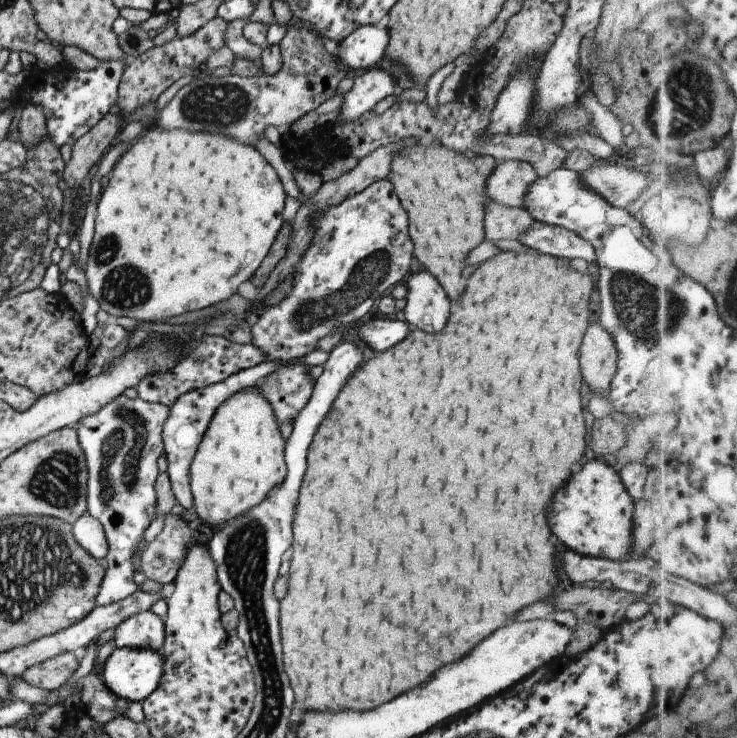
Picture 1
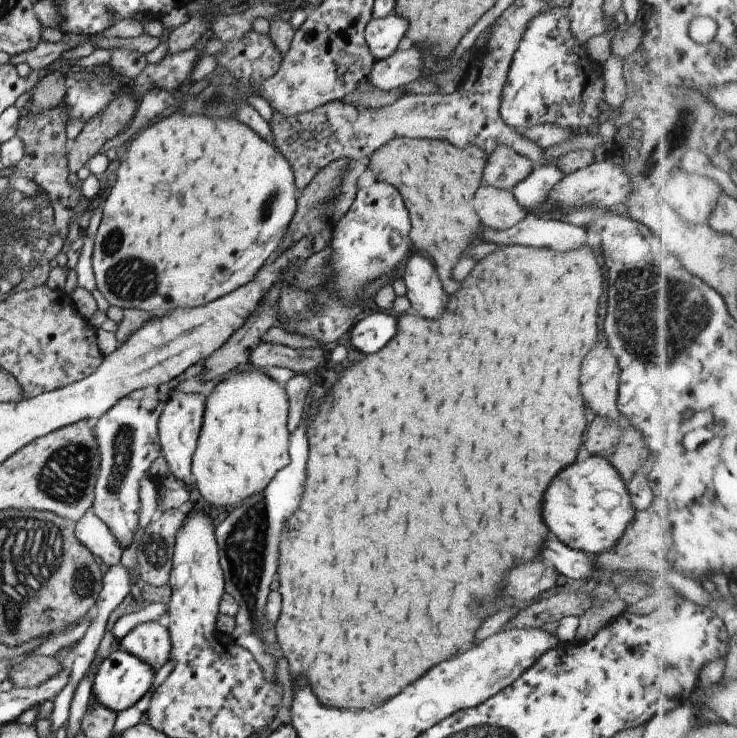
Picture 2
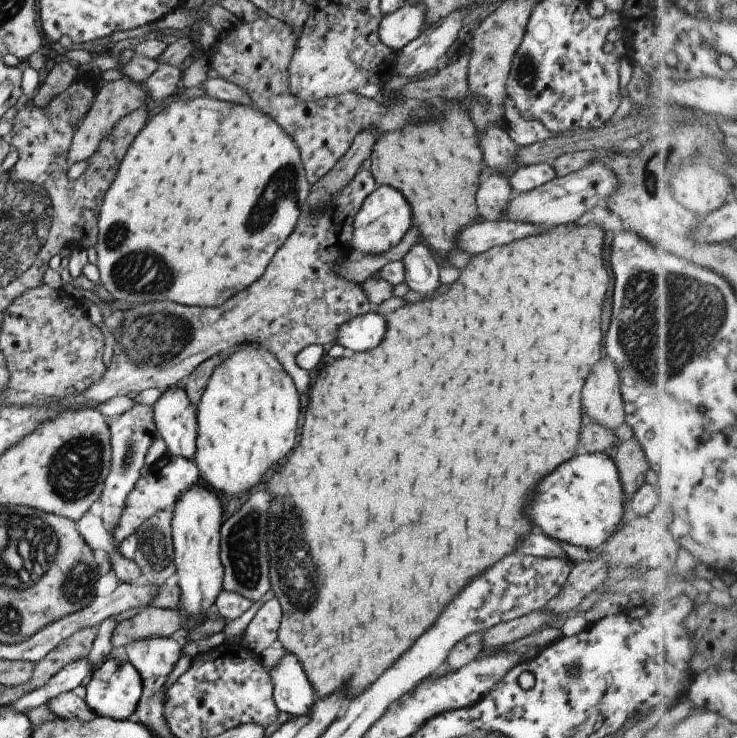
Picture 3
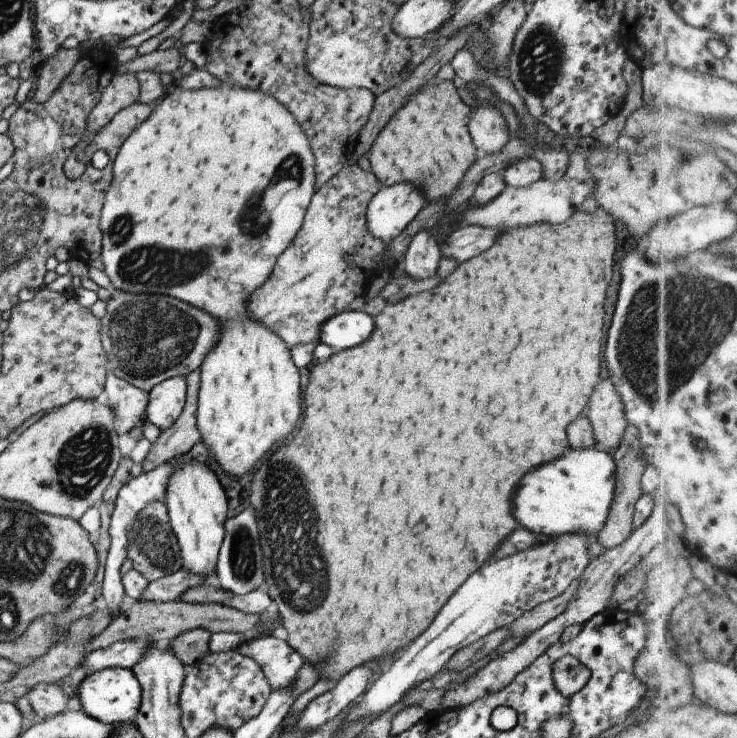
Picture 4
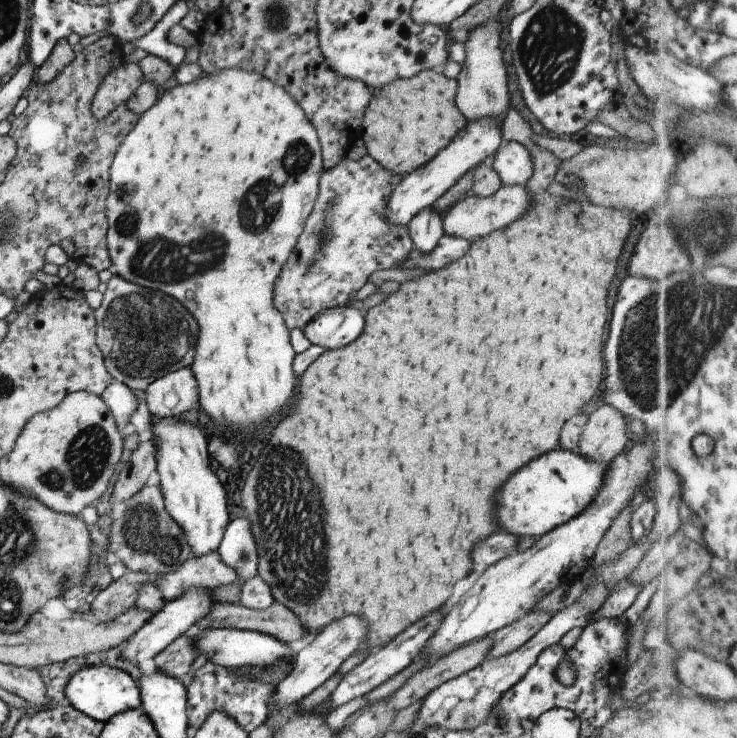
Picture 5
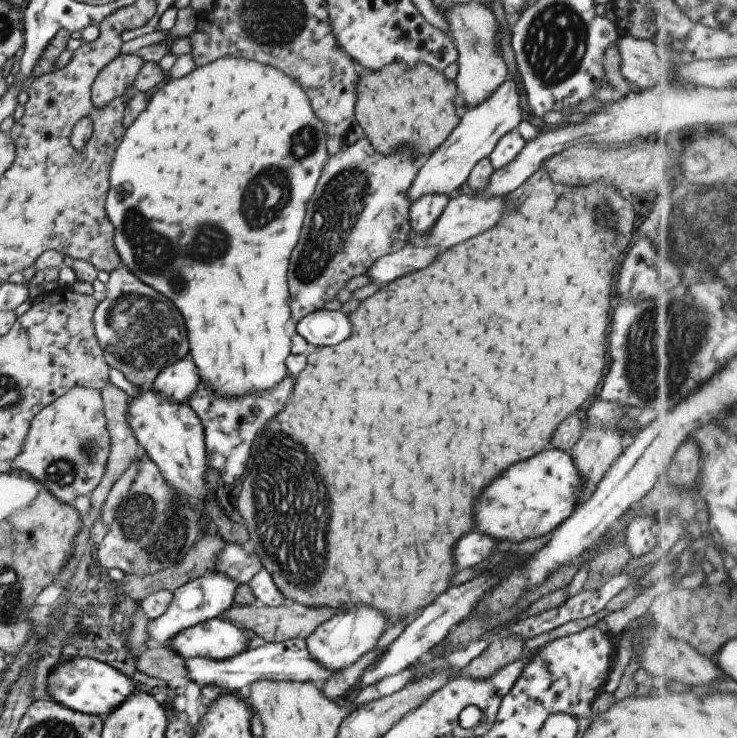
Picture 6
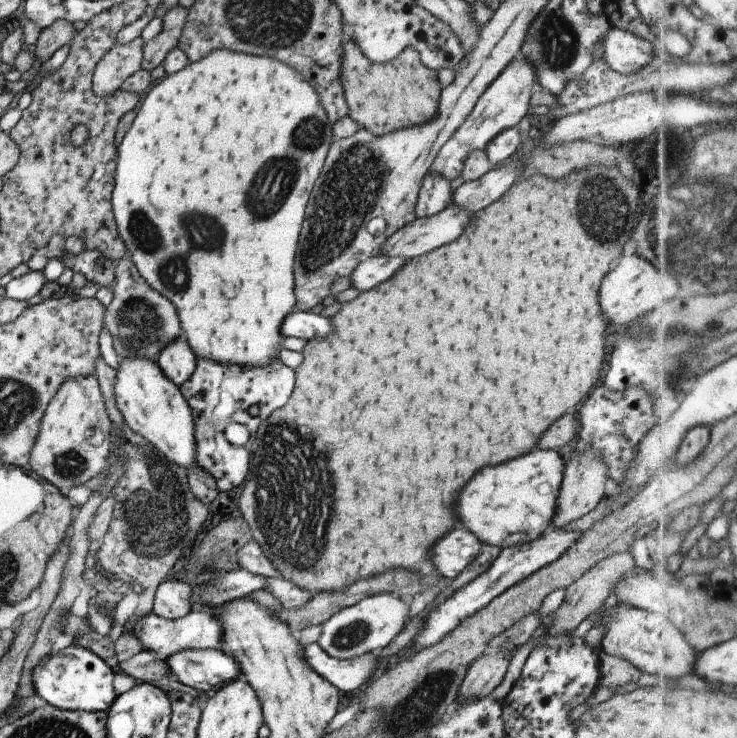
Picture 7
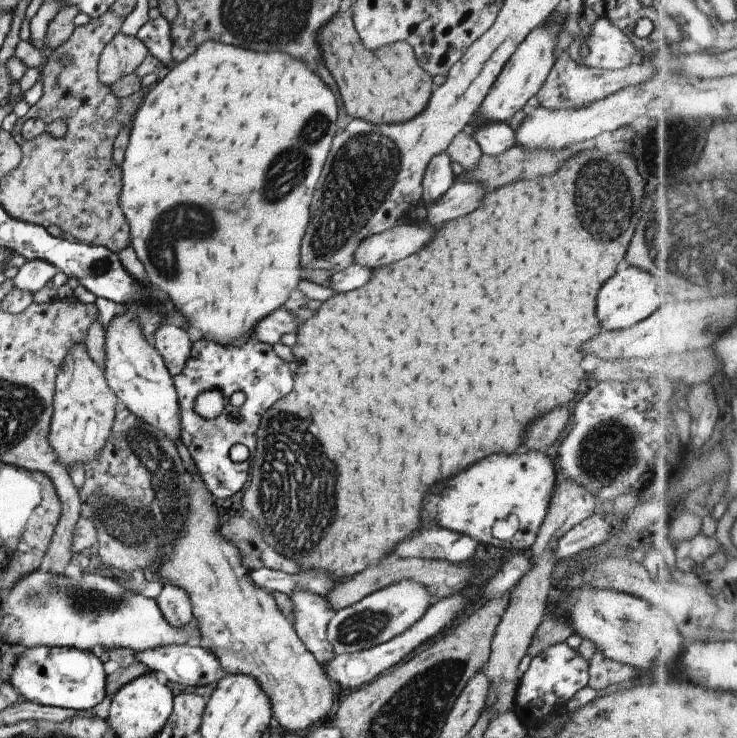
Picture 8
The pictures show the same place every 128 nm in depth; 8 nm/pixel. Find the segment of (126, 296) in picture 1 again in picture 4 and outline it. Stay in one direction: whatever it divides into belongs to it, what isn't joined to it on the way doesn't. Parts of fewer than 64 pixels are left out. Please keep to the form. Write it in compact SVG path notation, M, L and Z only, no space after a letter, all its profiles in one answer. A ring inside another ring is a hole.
M219 82L214 88L198 88L196 90L176 90L156 102L150 116L132 131L132 134L124 140L118 154L112 162L112 182L106 193L100 215L100 228L103 239L100 257L104 264L104 272L108 275L112 288L122 292L136 292L146 294L168 294L176 296L182 302L188 302L196 308L206 310L210 316L214 316L220 322L220 340L204 356L204 362L200 366L200 388L197 392L197 426L201 441L208 444L209 452L212 452L218 466L228 474L242 478L268 450L276 448L278 444L286 442L286 438L294 432L298 426L300 414L302 414L302 396L300 396L300 380L305 375L294 364L292 352L286 346L286 342L278 336L278 332L266 328L262 322L248 319L248 300L252 292L262 288L266 280L270 278L278 256L294 242L298 234L312 196L317 191L316 187L316 158L312 152L310 136L302 130L300 122L294 118L294 114L274 100L273 96L265 95L259 89L242 88L234 86L230 82Z

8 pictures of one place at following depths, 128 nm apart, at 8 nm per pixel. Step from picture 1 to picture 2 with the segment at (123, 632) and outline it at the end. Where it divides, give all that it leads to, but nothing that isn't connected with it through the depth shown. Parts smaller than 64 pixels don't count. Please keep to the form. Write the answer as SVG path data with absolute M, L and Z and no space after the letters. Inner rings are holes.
M148 621L135 626L118 642L132 656L148 662L155 673L170 660L170 633L158 621Z

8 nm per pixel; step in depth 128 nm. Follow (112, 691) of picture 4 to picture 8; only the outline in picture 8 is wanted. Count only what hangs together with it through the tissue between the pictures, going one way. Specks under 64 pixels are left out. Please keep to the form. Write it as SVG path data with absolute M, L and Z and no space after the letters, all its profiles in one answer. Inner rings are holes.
M28 647L16 660L10 672L10 684L28 702L38 706L60 707L79 712L92 710L108 698L106 676L108 672L100 657L92 651L72 647Z

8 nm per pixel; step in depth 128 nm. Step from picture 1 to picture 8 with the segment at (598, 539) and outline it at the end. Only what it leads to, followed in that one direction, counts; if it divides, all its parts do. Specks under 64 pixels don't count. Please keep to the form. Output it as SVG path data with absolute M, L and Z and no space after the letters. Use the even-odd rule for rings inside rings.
M522 452L522 454L494 454L478 464L466 468L452 480L438 484L426 494L422 520L424 524L436 522L440 528L447 528L476 539L482 545L505 547L511 552L530 549L536 540L540 525L546 518L547 508L556 486L556 470L546 454ZM506 516L518 516L519 528L505 543L494 538L492 526L496 520L506 520Z

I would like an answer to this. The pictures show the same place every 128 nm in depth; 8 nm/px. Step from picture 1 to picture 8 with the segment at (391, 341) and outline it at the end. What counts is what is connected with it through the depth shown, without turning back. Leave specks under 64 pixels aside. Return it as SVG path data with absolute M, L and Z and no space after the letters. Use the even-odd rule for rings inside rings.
M280 308L270 312L264 320L258 320L251 338L258 343L264 342L264 344L273 345L280 341L284 334L298 330L300 324L300 320L294 316L294 313Z

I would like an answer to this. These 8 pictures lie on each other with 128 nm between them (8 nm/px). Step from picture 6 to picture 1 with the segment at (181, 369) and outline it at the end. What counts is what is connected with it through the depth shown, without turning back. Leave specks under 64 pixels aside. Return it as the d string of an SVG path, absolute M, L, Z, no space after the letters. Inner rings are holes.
M272 360L257 364L230 375L226 380L211 384L203 389L187 392L185 395L179 396L178 400L169 407L168 418L166 418L162 428L162 440L168 463L167 473L172 486L172 494L182 508L192 508L194 498L190 486L189 468L216 408L234 392L240 392L240 390L250 388L250 386L257 386L266 375L272 374L272 372L274 372Z

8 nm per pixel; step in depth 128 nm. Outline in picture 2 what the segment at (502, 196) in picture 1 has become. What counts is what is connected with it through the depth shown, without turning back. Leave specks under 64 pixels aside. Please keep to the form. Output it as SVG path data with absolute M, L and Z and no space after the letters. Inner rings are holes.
M498 146L488 155L483 170L483 182L500 190L511 191L532 172L534 166L529 158L514 152L513 148Z

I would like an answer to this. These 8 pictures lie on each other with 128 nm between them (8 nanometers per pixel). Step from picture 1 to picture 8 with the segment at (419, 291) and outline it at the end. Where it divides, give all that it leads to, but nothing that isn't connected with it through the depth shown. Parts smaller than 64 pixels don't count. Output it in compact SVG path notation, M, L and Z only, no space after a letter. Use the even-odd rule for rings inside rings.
M447 151L430 160L426 167L421 184L421 200L424 204L432 204L455 183L458 170L453 165Z

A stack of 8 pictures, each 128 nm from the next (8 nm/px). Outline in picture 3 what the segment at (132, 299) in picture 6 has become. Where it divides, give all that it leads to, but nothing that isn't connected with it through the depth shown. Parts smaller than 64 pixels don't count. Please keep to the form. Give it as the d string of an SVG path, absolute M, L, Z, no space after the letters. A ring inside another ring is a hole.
M359 170L356 173L356 176L350 180L350 184L346 184L346 188L342 188L340 192L336 192L336 194L332 196L332 200L330 200L330 204L326 204L326 208L318 208L318 212L303 211L296 223L294 232L290 234L288 240L286 240L286 242L278 249L278 252L274 254L270 264L268 264L268 268L266 268L266 272L264 272L264 274L262 274L262 276L256 280L252 286L248 286L246 290L238 292L236 296L232 296L230 300L226 300L222 306L188 308L188 306L180 306L180 304L174 304L174 302L152 302L152 304L144 304L144 302L142 302L142 304L130 304L129 308L123 311L124 319L121 327L109 330L114 336L116 343L113 346L113 356L110 366L106 369L104 376L102 376L102 380L94 382L92 386L88 386L88 388L82 392L82 396L86 398L86 402L84 402L84 404L70 404L70 406L64 406L62 410L69 410L70 408L72 408L72 410L78 410L79 408L96 408L98 404L102 404L102 402L106 402L106 400L110 400L110 398L114 398L114 396L126 395L128 392L139 393L142 392L142 390L148 390L148 388L164 389L176 385L179 380L190 376L190 373L195 368L198 368L198 365L202 364L205 360L208 360L221 352L228 352L228 350L232 350L234 346L239 345L240 343L257 343L260 344L264 350L274 352L274 356L278 358L278 362L284 366L288 376L294 380L294 386L298 388L298 394L304 394L304 392L308 390L308 386L310 386L310 374L308 371L305 371L298 366L298 363L296 362L296 355L298 352L310 345L328 346L328 344L332 344L335 340L335 334L338 334L338 326L340 326L340 324L344 324L344 322L348 322L348 320L356 318L356 316L370 313L370 302L367 300L363 285L347 280L337 274L336 270L338 266L340 269L340 259L346 258L346 256L348 257L352 251L352 248L350 247L350 238L352 238L352 230L354 230L354 226L352 226L352 224L354 224L354 217L358 214L359 208L362 208L362 203L366 200L366 196L371 192L374 192L376 187L377 184L371 170Z

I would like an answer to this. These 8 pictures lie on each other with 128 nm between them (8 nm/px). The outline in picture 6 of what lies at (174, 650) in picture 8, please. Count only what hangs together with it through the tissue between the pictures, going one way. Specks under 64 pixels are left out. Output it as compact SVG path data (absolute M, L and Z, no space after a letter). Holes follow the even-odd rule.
M292 638L281 643L265 643L261 647L245 650L232 658L224 658L224 660L212 660L212 658L204 658L204 656L186 658L186 670L188 670L189 678L194 680L200 689L205 686L218 686L218 688L241 692L247 691L251 684L258 680L313 681L323 684L337 672L336 670L326 670L310 656L304 638Z

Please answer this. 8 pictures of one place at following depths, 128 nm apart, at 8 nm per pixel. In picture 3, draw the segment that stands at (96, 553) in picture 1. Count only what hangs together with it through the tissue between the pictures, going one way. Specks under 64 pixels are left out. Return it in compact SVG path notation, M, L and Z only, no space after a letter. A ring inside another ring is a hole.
M88 511L76 523L76 526L84 542L93 551L102 549L103 552L108 554L110 566L112 566L112 570L121 582L130 584L140 576L141 570L134 564L133 560L126 560L122 556L118 546L114 544L114 536L106 530L100 516Z

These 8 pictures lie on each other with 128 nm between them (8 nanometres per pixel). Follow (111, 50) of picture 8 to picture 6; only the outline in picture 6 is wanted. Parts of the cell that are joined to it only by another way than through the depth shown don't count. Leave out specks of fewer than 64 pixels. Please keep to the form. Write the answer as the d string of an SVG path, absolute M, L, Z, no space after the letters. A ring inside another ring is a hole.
M120 54L111 60L96 76L91 99L96 108L104 108L110 100L131 90L145 61L138 54Z

